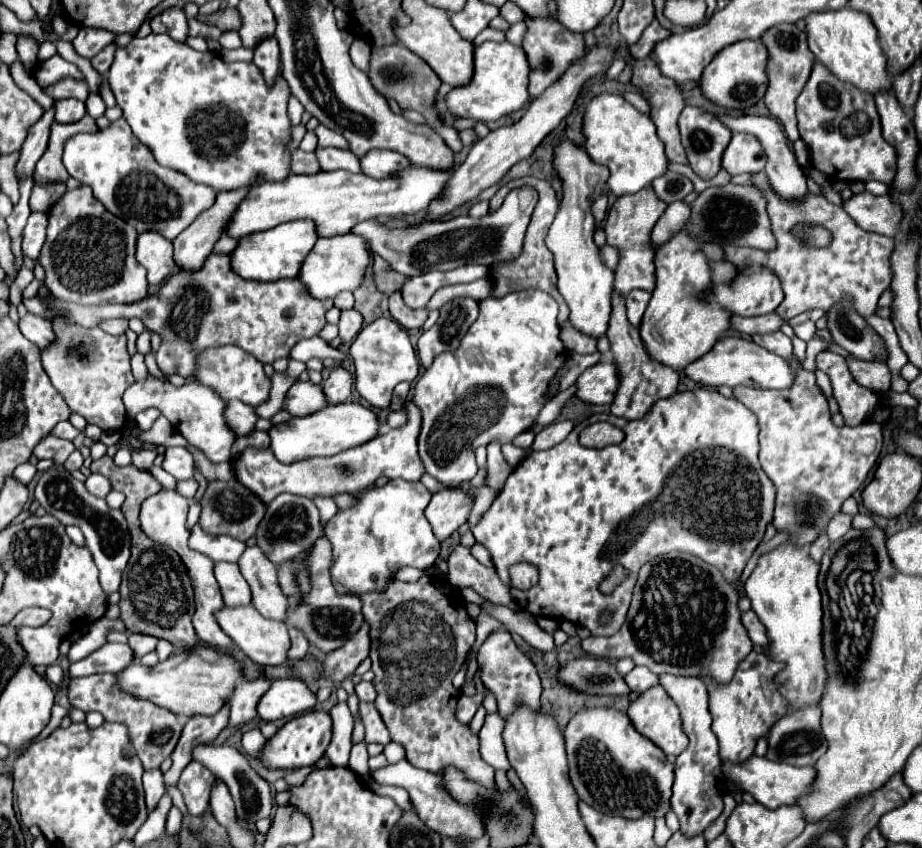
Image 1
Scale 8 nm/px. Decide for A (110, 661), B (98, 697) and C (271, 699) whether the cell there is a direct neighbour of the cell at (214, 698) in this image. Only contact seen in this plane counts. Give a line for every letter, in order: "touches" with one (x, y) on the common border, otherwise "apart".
A: touches (126, 667)
B: touches (145, 699)
C: apart

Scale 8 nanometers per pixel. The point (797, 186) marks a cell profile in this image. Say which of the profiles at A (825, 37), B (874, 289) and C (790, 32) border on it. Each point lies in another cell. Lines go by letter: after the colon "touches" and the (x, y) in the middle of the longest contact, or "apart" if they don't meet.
A: apart
B: touches (778, 193)
C: touches (781, 125)

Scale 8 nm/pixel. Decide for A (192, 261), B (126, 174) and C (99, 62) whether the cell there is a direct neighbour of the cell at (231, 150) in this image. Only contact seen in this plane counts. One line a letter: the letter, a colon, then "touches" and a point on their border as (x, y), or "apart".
A: touches (233, 189)
B: touches (161, 164)
C: touches (112, 62)

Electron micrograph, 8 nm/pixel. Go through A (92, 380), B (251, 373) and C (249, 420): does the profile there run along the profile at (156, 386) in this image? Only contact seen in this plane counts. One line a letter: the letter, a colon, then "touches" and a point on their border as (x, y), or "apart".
A: touches (123, 402)
B: touches (210, 388)
C: touches (226, 422)

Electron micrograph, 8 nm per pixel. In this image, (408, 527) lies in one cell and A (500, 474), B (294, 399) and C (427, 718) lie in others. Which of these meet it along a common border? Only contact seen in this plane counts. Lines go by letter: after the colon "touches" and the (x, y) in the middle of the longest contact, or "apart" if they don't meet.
A: apart
B: apart
C: touches (376, 589)

